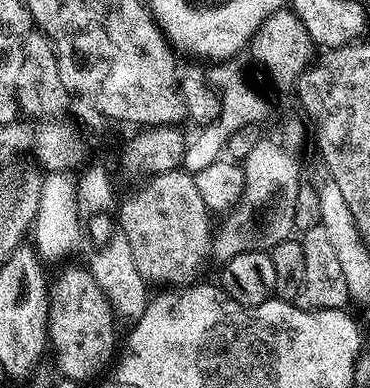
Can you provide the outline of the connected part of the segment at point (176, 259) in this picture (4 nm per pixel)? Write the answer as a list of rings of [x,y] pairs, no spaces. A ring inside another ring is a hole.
[[[180,168],[158,174],[156,178],[144,181],[143,188],[128,200],[123,207],[120,205],[118,229],[123,231],[133,252],[133,261],[145,282],[154,284],[160,282],[163,288],[178,288],[190,286],[196,281],[199,268],[203,264],[207,253],[213,250],[213,222],[207,215],[207,202],[204,191],[197,188],[194,173]]]

